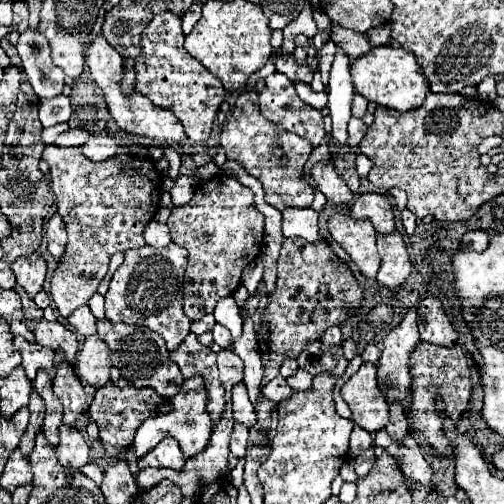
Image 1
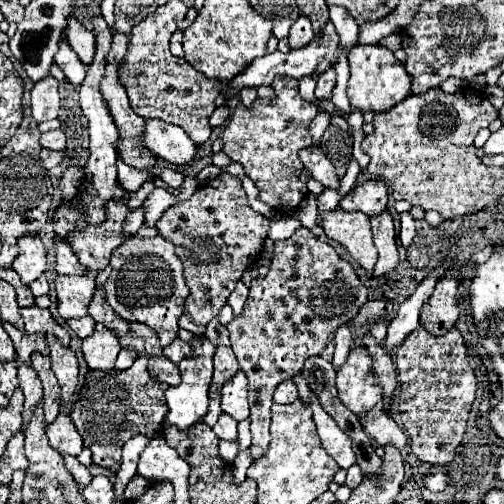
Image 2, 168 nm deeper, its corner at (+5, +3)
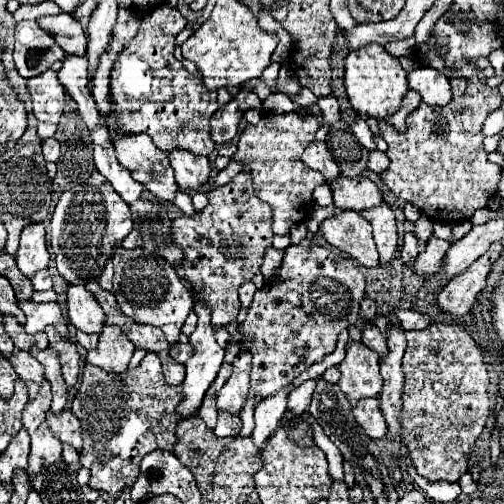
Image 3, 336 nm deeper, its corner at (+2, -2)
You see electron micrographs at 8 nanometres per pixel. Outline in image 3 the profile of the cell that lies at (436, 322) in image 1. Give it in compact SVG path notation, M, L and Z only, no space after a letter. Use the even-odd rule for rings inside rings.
M499 241L493 243L483 257L479 257L473 265L469 265L461 275L453 277L439 293L439 307L445 313L451 313L453 317L467 315L473 303L477 301L477 295L487 285L491 267L499 259L501 251L503 251L503 245Z

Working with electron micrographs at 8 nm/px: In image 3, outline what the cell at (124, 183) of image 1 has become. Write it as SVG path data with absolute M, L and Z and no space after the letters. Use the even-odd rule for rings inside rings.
M71 285L67 291L67 307L69 307L69 321L85 333L99 335L105 325L105 311L97 303L91 291L79 285Z

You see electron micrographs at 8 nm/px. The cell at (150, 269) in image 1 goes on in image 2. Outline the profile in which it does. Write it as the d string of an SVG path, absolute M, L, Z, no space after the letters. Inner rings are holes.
M162 236L140 242L140 254L112 254L112 272L104 284L106 302L124 320L142 322L156 330L162 348L166 348L178 336L178 320L184 312L184 298L188 296L182 260L176 256L174 244Z

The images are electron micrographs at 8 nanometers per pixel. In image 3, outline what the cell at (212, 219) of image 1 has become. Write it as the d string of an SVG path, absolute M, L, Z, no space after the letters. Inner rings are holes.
M239 173L227 185L215 187L211 191L211 199L203 213L195 213L195 217L181 217L171 221L173 237L181 251L185 253L185 261L181 263L181 275L211 309L213 309L213 325L223 327L237 319L241 309L237 289L251 281L253 275L261 269L263 255L267 247L271 247L271 207L255 197L253 179L249 173Z

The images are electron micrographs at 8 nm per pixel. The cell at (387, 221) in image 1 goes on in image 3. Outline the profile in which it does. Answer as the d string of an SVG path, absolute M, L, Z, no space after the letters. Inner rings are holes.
M339 175L329 181L329 187L333 193L333 203L339 209L363 211L383 201L379 187L363 175L357 175L357 177Z

